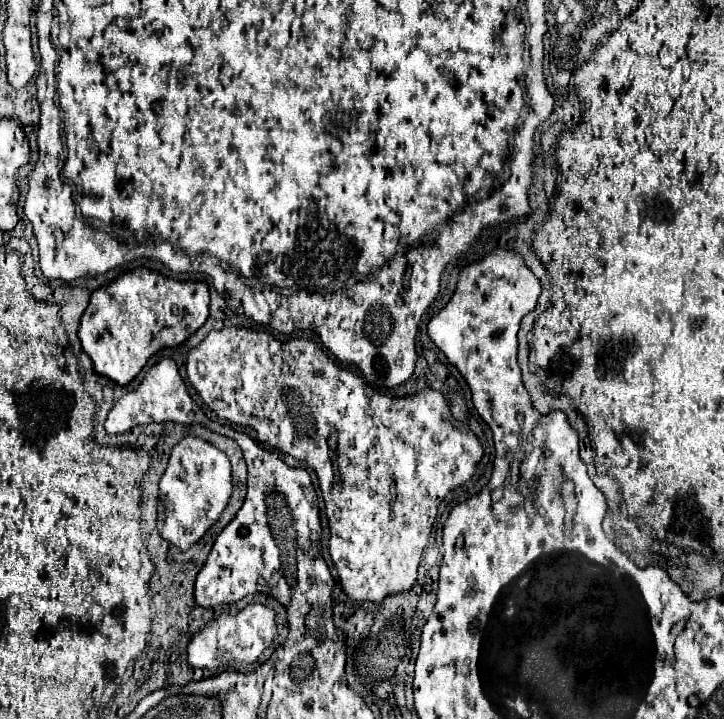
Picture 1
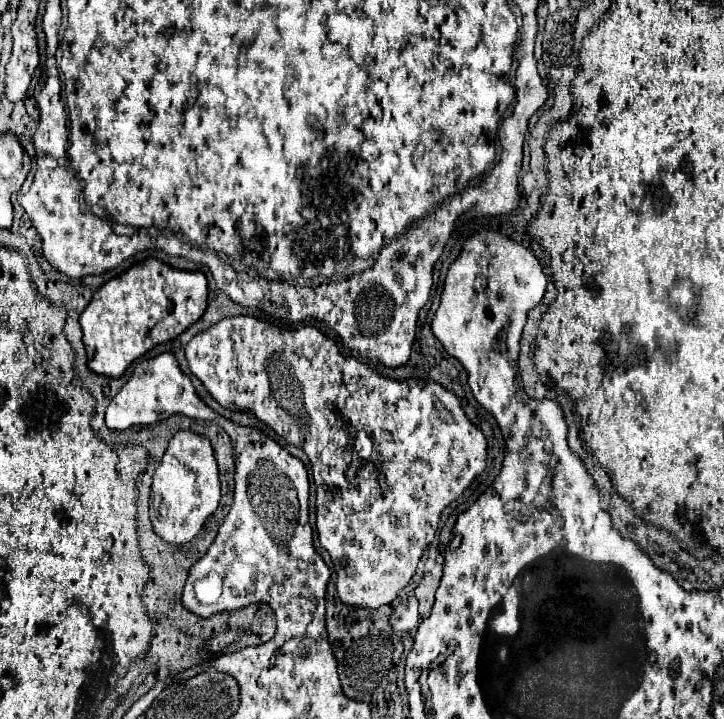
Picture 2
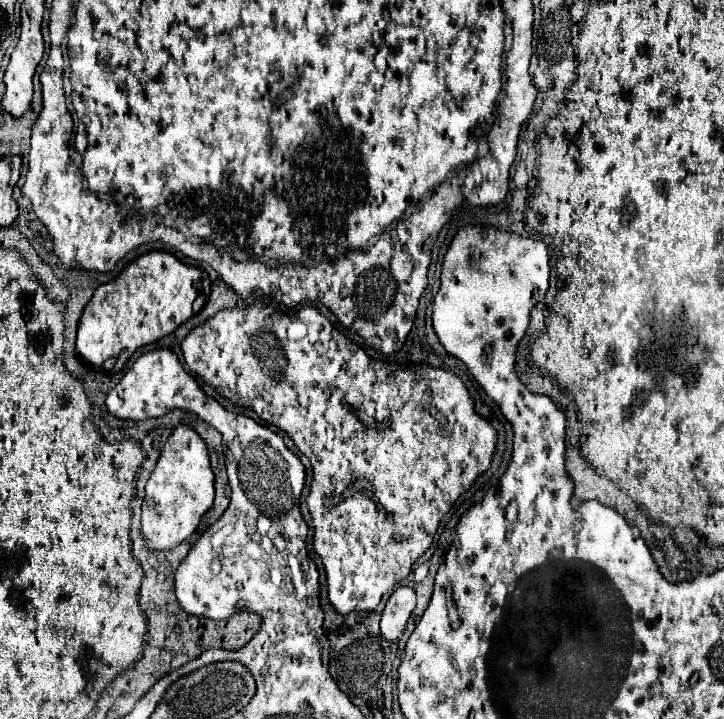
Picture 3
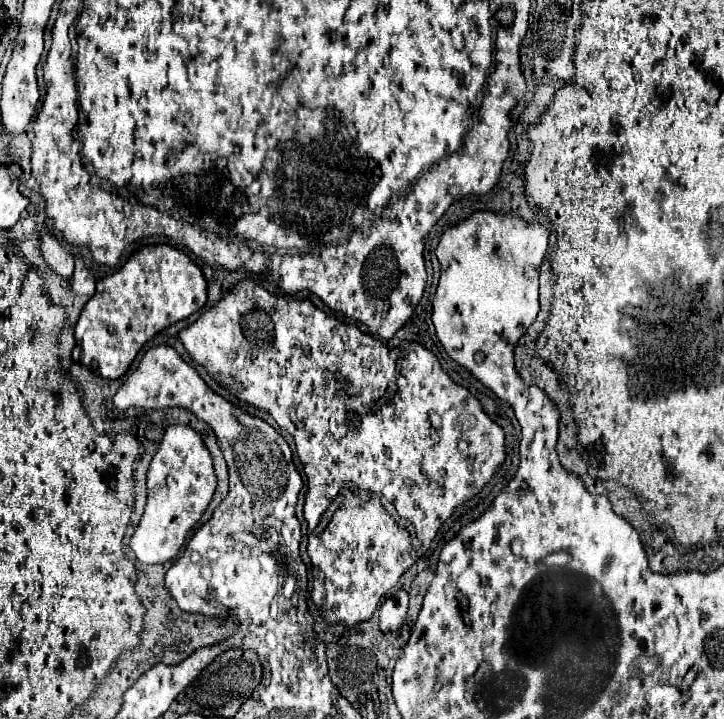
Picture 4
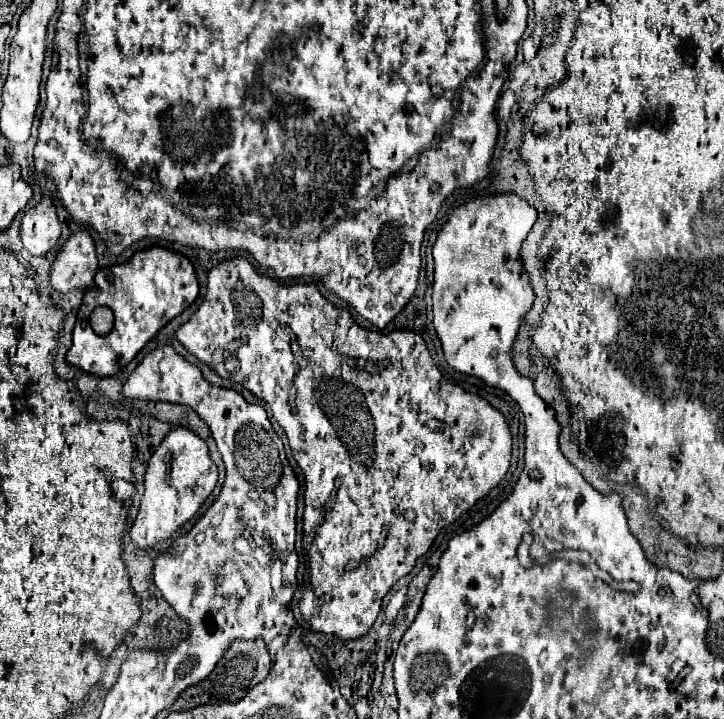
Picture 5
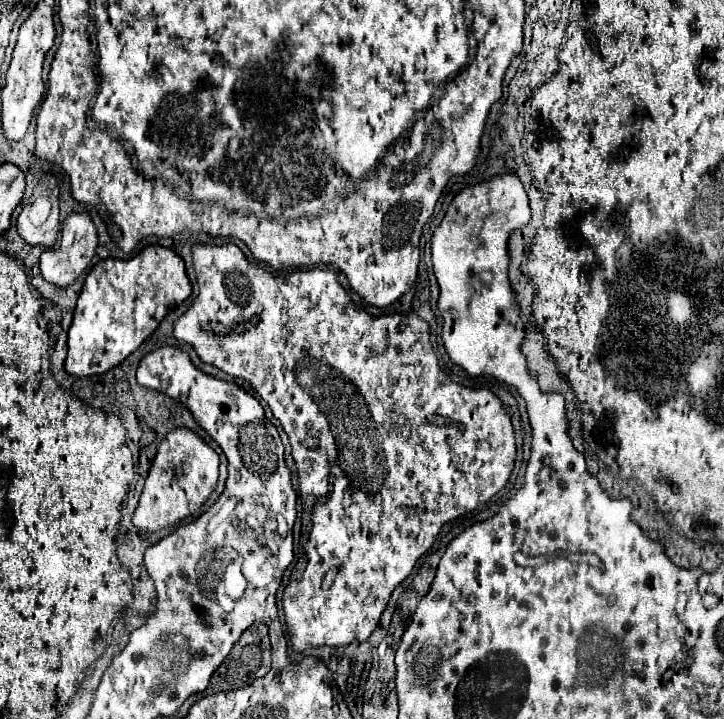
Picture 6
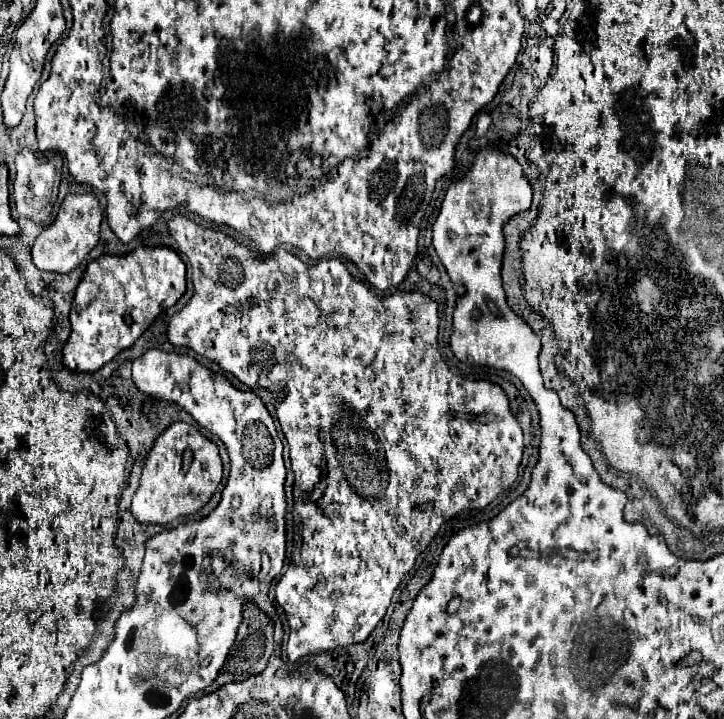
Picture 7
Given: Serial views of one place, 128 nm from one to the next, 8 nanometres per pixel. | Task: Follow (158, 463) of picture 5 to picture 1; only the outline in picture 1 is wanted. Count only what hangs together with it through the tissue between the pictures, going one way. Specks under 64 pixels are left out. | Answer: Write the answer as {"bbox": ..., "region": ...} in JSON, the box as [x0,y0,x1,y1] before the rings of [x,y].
{"bbox":[158,436,232,550],"region":[[[186,436],[172,448],[158,494],[158,532],[164,540],[188,550],[206,534],[230,500],[232,478],[228,478],[228,470],[226,454],[198,436]]]}

